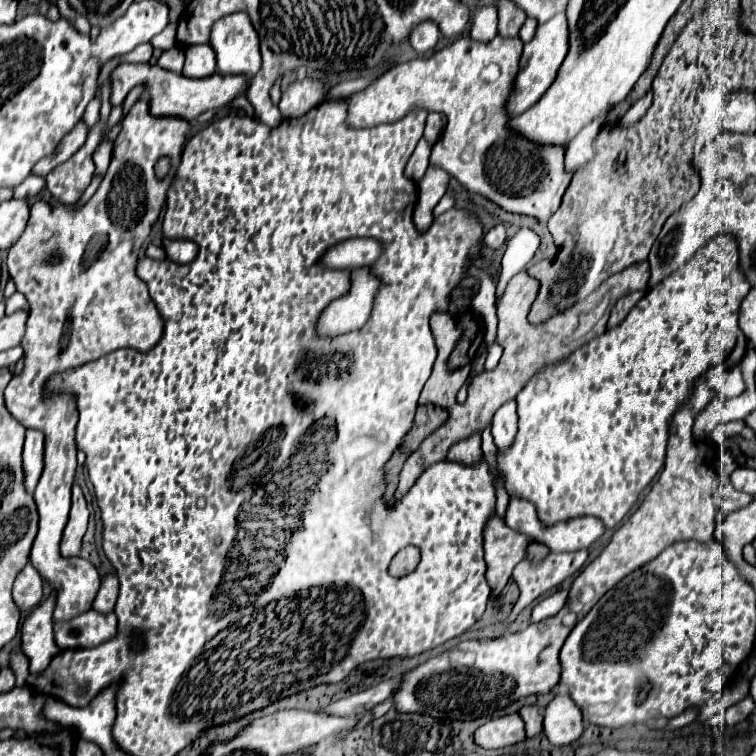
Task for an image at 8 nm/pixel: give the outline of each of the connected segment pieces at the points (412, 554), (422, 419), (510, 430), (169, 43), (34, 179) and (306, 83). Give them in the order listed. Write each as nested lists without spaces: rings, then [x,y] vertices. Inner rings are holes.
[[[409,545],[409,547],[403,547],[401,551],[397,551],[397,555],[393,557],[391,565],[389,565],[389,575],[393,577],[403,577],[407,573],[411,573],[419,563],[419,549]]]
[[[419,405],[415,419],[413,419],[413,427],[407,431],[407,435],[403,437],[401,449],[411,455],[421,443],[423,439],[427,439],[435,429],[439,429],[443,423],[447,421],[447,409],[445,407],[437,407],[437,405]]]
[[[515,401],[505,403],[493,417],[493,439],[499,451],[507,451],[515,441],[517,433],[517,405]]]
[[[168,24],[161,33],[151,39],[151,45],[163,51],[171,49],[176,44],[176,31],[177,24]]]
[[[31,175],[27,177],[27,181],[23,181],[23,185],[15,187],[15,199],[37,199],[41,195],[41,191],[45,189],[45,179],[43,177],[37,177],[37,175]]]
[[[313,79],[295,81],[287,87],[287,91],[283,91],[279,109],[285,119],[299,117],[309,109],[317,107],[325,99],[325,95],[327,95],[327,89],[319,81],[313,81]]]

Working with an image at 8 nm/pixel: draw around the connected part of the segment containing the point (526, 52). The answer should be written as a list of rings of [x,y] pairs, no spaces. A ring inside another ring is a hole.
[[[559,13],[551,21],[539,25],[535,37],[529,43],[525,43],[525,47],[523,47],[523,55],[521,55],[521,61],[519,61],[519,73],[515,77],[509,99],[505,103],[505,109],[507,109],[505,113],[507,113],[509,119],[515,117],[515,115],[521,115],[533,103],[539,101],[539,97],[553,83],[553,79],[557,75],[557,69],[559,69],[565,55],[567,55],[567,19],[565,19],[565,13]]]

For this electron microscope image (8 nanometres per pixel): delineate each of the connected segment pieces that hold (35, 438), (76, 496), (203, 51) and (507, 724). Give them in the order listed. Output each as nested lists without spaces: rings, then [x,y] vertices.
[[[29,429],[25,435],[23,447],[23,471],[25,471],[25,489],[27,493],[35,491],[35,485],[43,471],[43,433]]]
[[[75,483],[73,485],[73,507],[71,507],[69,523],[67,523],[67,527],[63,531],[63,539],[61,539],[61,555],[63,557],[79,555],[81,539],[87,531],[87,519],[89,519],[89,511],[85,507],[85,497],[81,493],[81,487]]]
[[[209,43],[203,45],[189,45],[185,49],[185,69],[187,77],[207,77],[215,71],[217,61],[215,61],[215,51]]]
[[[517,713],[489,719],[475,731],[475,743],[485,749],[499,749],[525,739],[523,721]]]

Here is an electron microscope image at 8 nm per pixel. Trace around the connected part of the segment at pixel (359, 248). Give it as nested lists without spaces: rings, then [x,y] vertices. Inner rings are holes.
[[[345,239],[331,245],[319,263],[329,269],[355,269],[375,263],[383,251],[385,247],[379,239]]]

